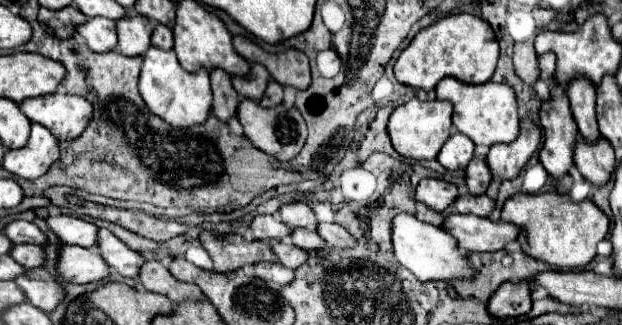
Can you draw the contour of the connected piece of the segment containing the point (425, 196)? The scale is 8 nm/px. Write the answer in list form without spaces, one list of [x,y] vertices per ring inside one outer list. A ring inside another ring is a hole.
[[[424,178],[424,180],[420,180],[420,184],[416,188],[416,200],[428,204],[430,208],[434,208],[438,212],[446,210],[446,206],[452,204],[456,196],[458,196],[458,188],[450,182],[438,180],[438,178]]]

